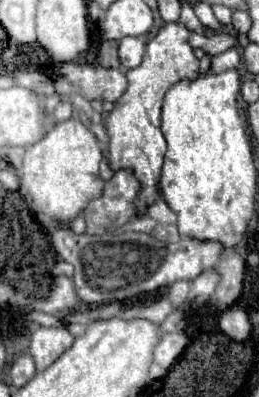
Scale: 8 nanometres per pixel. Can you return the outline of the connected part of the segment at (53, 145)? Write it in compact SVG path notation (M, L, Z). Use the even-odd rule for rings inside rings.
M69 118L57 122L45 134L45 138L41 138L39 142L25 150L21 184L27 188L33 204L43 214L59 218L61 222L69 222L87 206L89 200L101 194L103 188L103 180L99 178L101 158L103 152L95 134L87 130L79 118Z

